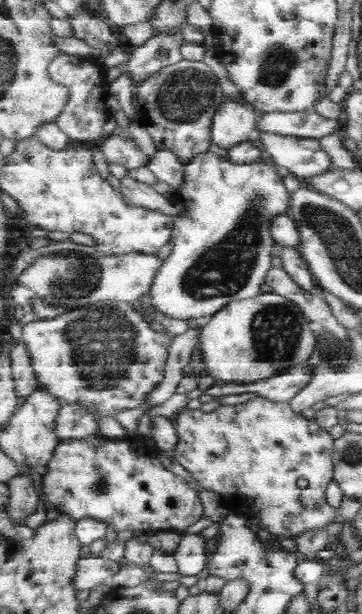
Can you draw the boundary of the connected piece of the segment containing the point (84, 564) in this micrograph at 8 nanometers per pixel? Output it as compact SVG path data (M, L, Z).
M83 556L79 560L78 574L75 576L77 590L92 590L98 584L109 583L111 576L120 570L120 563L101 556Z

